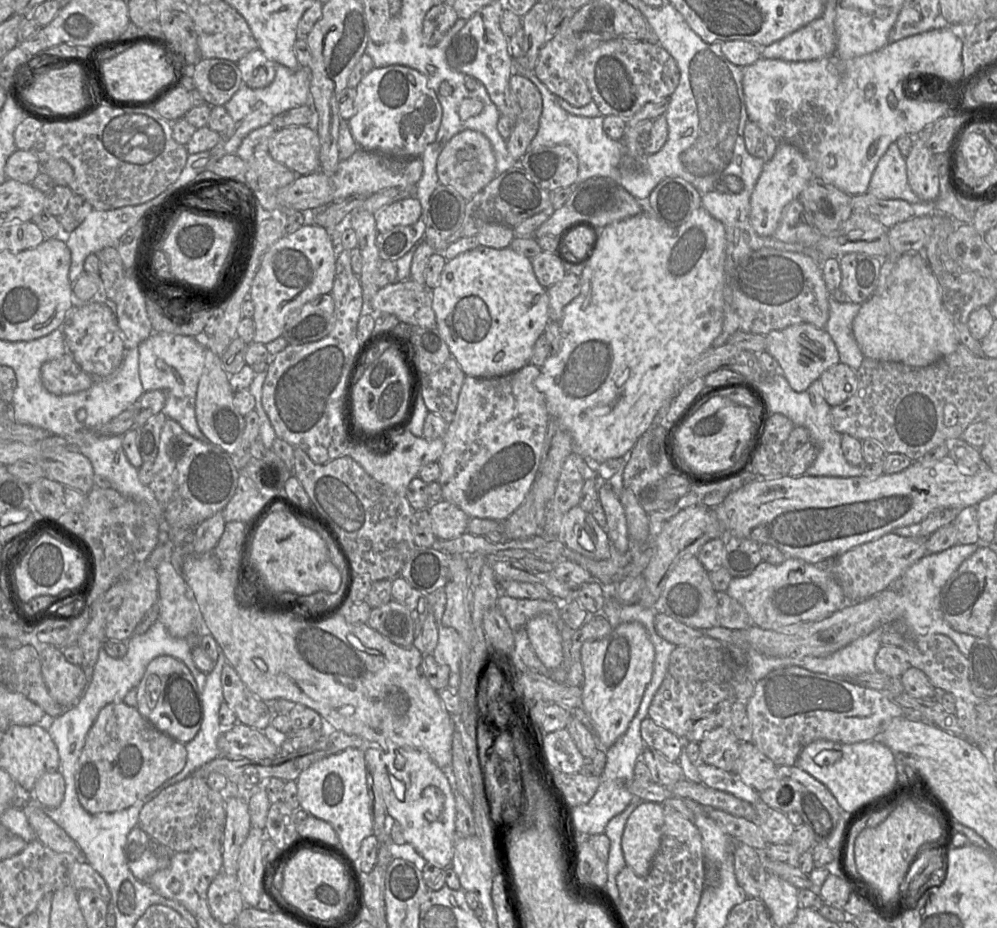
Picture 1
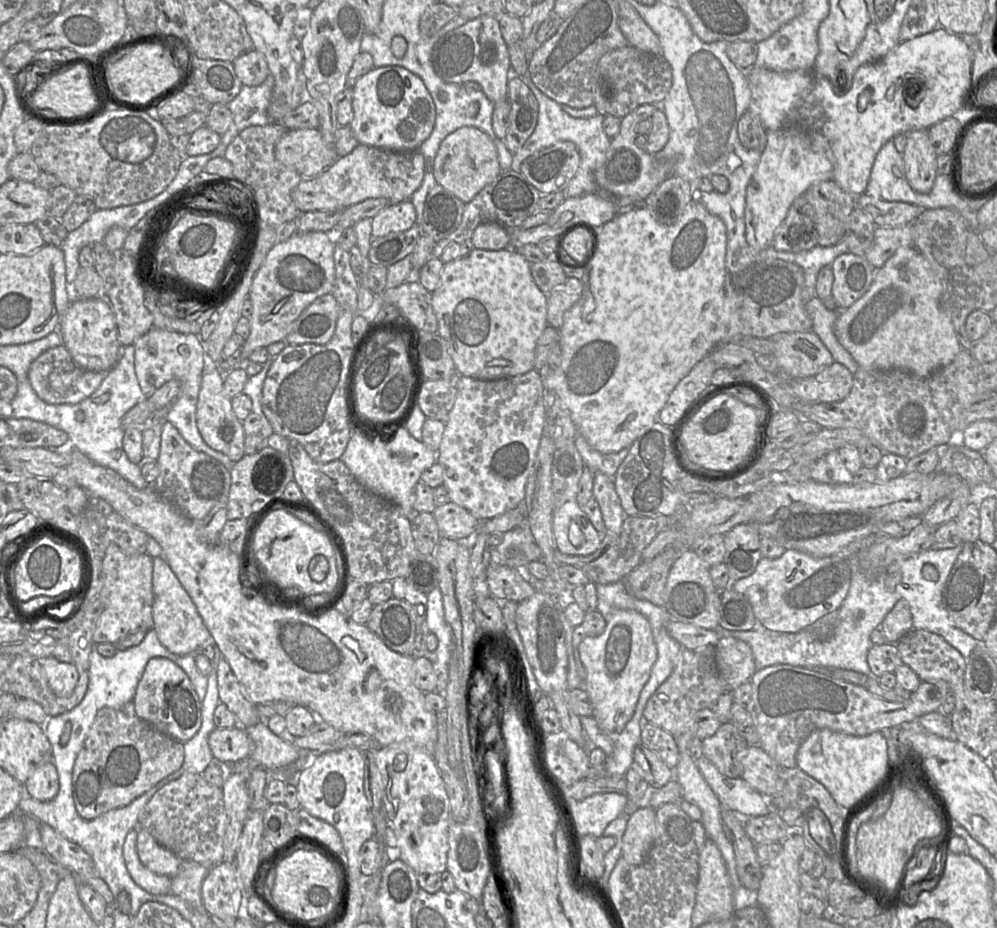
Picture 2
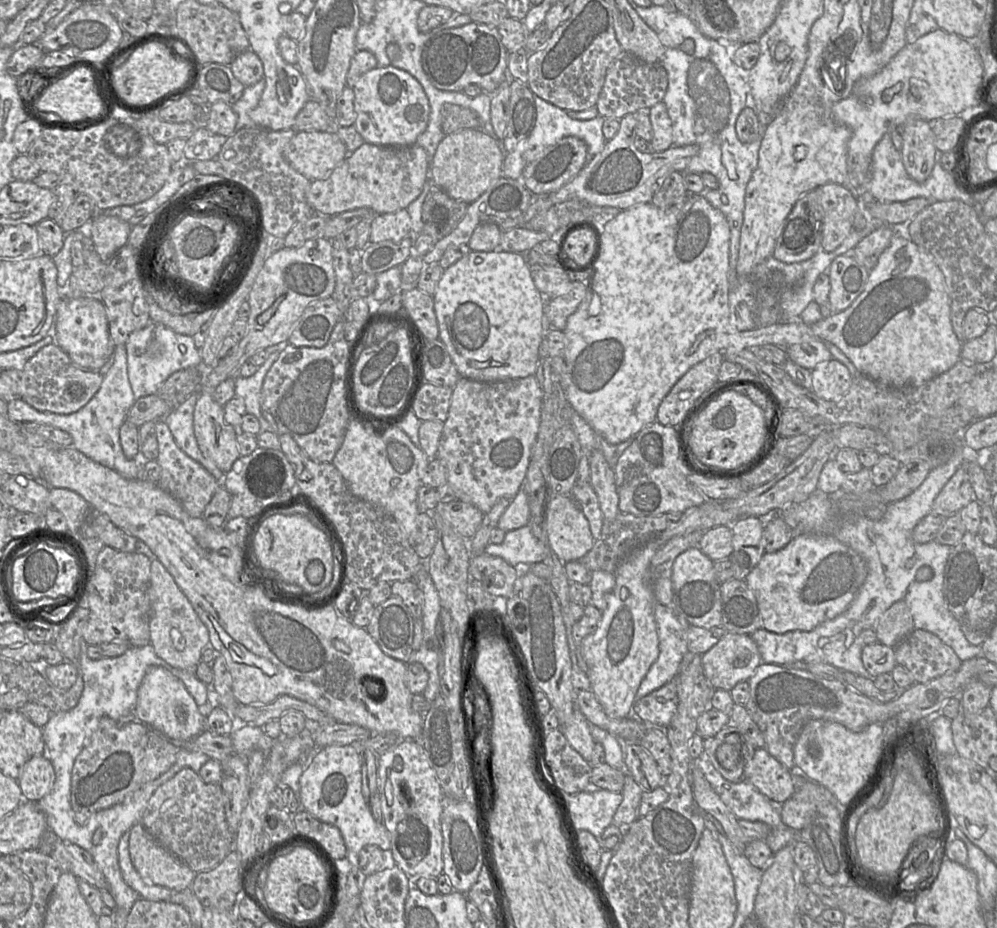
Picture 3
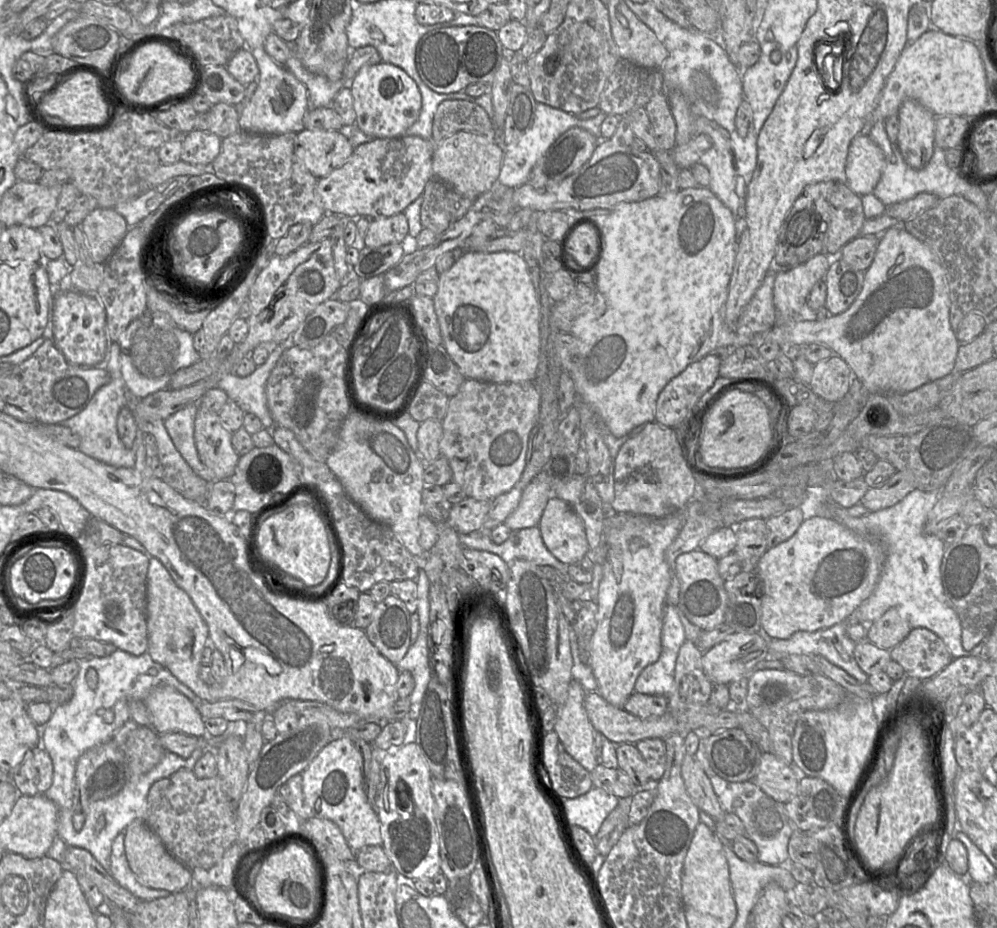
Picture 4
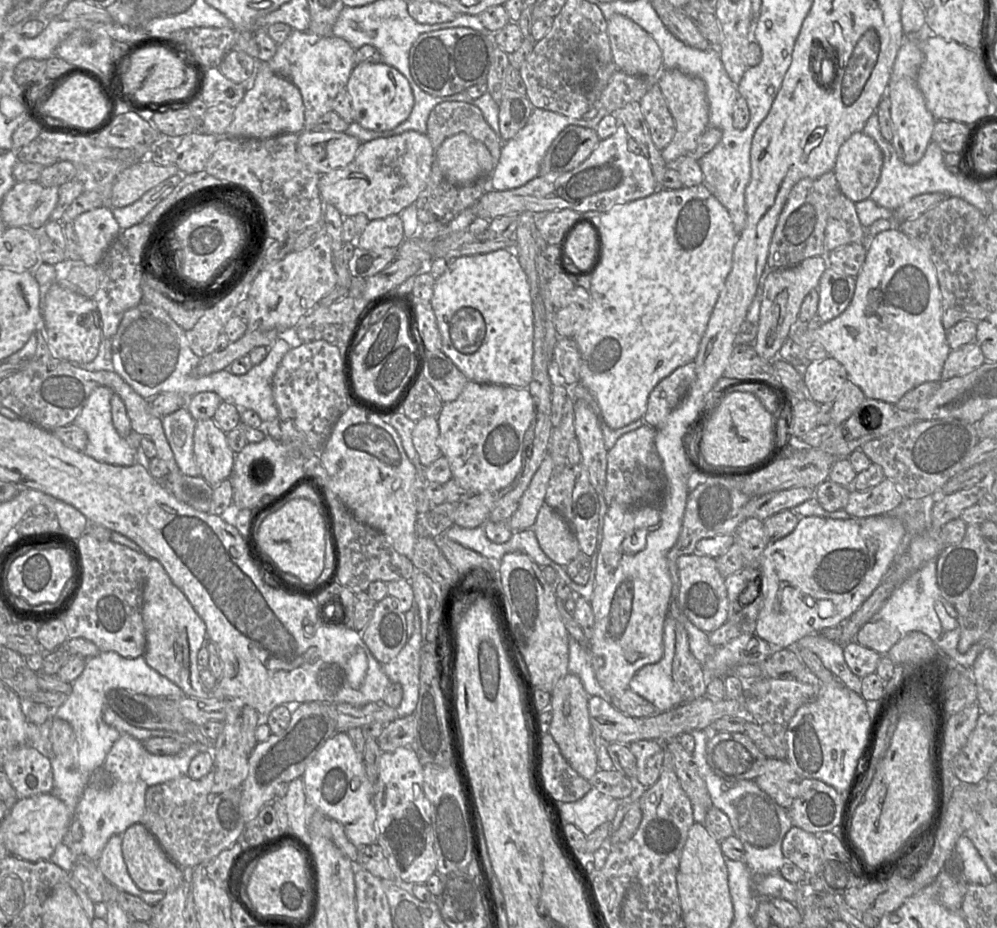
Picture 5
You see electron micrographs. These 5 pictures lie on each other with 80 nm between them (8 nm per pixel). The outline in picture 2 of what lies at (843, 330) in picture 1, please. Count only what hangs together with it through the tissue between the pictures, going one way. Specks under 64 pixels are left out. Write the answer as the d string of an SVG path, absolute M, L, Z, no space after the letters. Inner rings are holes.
M818 297L806 304L806 312L812 320L811 330L818 335L833 356L834 361L843 364L854 375L859 365L851 354L839 343L834 333L834 324L838 313L828 310Z

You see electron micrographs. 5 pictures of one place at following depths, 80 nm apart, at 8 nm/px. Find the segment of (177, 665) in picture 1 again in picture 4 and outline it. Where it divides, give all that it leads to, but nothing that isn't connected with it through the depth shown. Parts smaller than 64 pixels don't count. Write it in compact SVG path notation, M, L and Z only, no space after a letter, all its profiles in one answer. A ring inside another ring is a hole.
M170 686L154 688L144 704L150 715L150 726L159 734L183 733L207 736L204 719L186 696Z

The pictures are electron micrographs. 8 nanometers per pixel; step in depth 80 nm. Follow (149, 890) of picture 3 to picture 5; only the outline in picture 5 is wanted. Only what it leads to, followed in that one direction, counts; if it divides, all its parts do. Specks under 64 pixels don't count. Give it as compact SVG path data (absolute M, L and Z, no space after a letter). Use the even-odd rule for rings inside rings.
M113 835L107 841L97 866L104 877L120 890L137 896L149 905L160 902L167 893L141 890L129 875L122 853L122 835Z

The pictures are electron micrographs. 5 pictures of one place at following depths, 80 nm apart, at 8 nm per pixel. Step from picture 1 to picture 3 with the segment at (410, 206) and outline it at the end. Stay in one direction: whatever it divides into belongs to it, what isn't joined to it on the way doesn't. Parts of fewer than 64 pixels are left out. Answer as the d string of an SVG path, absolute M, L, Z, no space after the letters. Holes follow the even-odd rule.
M407 209L393 213L376 214L370 226L370 243L385 240L400 241L411 234L411 218Z

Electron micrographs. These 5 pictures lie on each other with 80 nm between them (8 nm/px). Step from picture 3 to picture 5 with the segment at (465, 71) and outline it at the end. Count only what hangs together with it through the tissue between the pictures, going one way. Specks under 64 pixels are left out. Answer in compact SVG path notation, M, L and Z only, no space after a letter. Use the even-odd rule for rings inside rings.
M454 27L421 34L409 53L409 69L416 85L435 97L451 96L477 83L486 83L487 74L495 48L494 33L483 34L468 27Z

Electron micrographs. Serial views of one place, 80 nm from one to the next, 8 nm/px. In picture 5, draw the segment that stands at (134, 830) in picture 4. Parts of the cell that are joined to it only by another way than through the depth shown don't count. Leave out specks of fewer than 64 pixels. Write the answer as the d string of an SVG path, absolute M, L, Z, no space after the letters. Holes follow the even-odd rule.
M143 823L128 827L122 835L122 853L129 875L146 892L169 893L184 884L182 867L173 862Z

